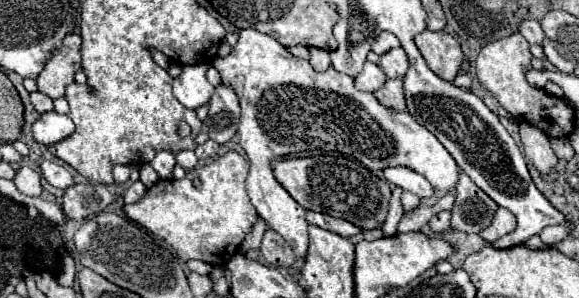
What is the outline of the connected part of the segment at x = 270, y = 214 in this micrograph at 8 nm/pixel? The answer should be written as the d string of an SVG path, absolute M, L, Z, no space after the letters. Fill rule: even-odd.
M244 28L240 30L238 44L232 48L232 52L224 58L214 58L212 66L220 72L222 84L234 88L234 92L240 98L240 128L238 138L240 146L248 154L250 160L250 172L246 178L246 190L248 196L258 212L258 216L278 232L294 250L296 258L304 258L308 250L308 222L304 220L306 210L282 188L282 184L272 174L272 160L288 154L298 152L342 152L350 154L356 160L360 160L368 170L384 170L388 166L404 166L418 174L422 174L438 192L452 192L458 184L458 164L454 158L450 158L448 150L442 150L442 144L434 134L430 134L424 126L418 126L414 118L408 112L394 112L386 110L372 94L360 92L354 86L354 80L348 74L336 72L334 68L328 68L326 72L314 72L308 60L292 56L278 40L270 38L268 34L258 32L256 28Z

